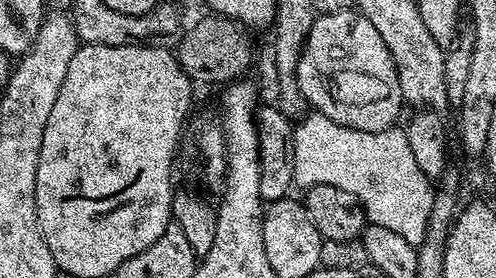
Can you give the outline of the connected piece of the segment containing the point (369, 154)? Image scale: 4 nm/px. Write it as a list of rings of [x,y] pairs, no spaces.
[[[316,111],[303,115],[294,129],[294,183],[302,190],[316,186],[336,186],[365,208],[369,223],[388,226],[388,230],[400,234],[400,238],[408,238],[408,242],[415,246],[424,242],[436,188],[432,180],[420,170],[405,131],[397,127],[383,132],[365,132],[340,126],[332,122],[332,118],[321,116]]]

